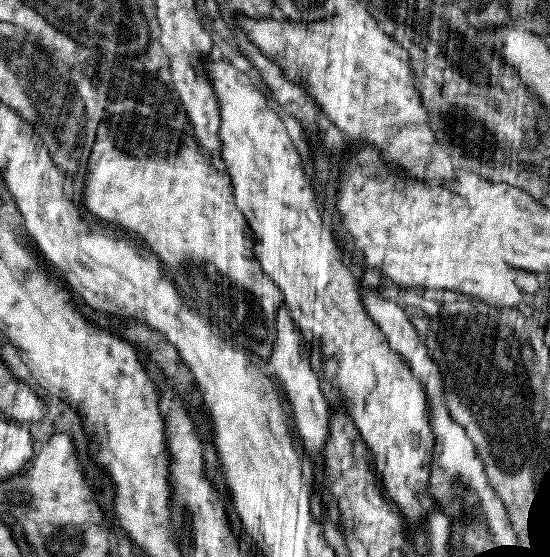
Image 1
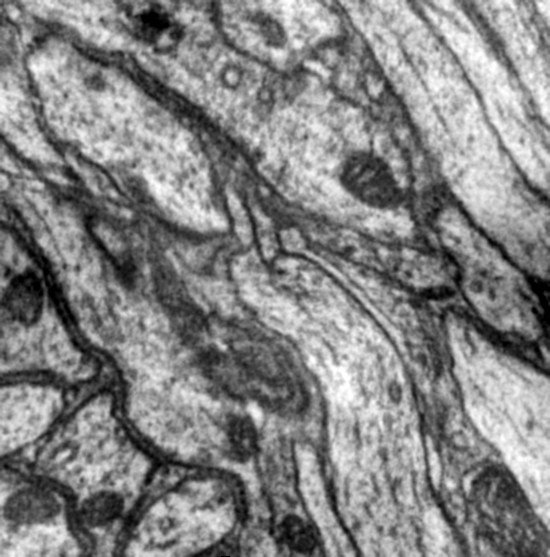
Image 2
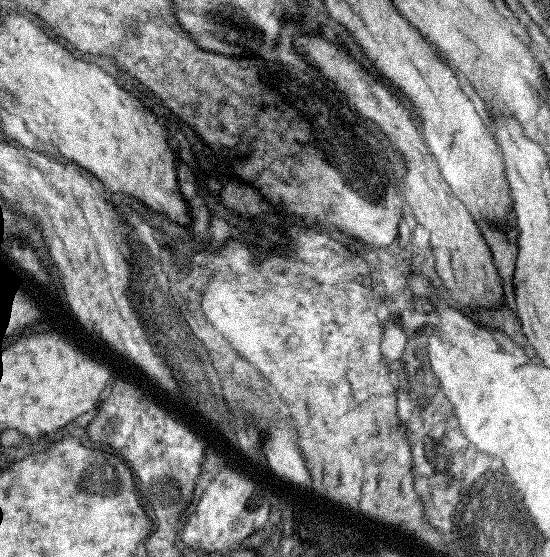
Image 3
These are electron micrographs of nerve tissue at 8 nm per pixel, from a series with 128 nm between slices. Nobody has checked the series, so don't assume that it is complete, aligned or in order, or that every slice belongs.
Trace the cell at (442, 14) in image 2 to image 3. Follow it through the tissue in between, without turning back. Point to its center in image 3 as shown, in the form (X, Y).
(545, 314)

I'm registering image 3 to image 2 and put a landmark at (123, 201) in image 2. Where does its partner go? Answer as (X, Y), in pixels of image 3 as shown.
(125, 228)

